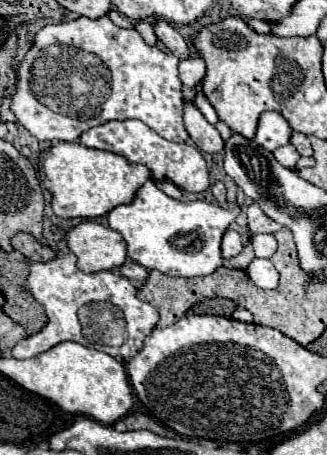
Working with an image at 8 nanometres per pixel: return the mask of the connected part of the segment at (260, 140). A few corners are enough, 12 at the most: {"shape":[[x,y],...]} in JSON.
{"shape":[[265,110],[255,142],[265,150],[289,144],[293,130],[283,114]]}

